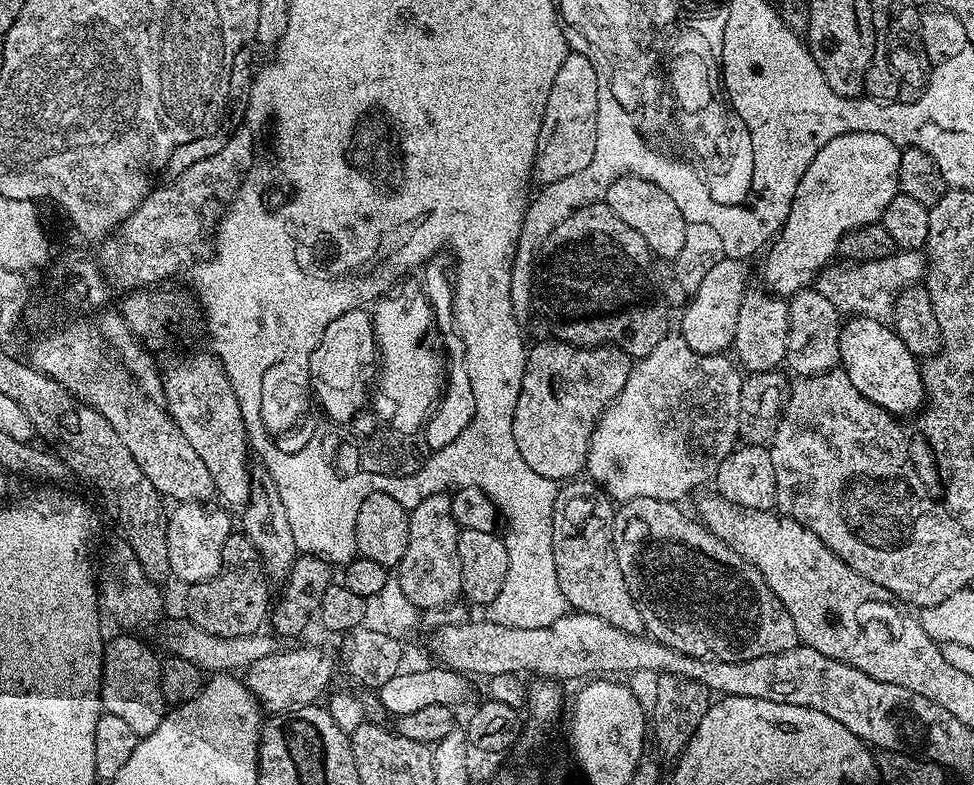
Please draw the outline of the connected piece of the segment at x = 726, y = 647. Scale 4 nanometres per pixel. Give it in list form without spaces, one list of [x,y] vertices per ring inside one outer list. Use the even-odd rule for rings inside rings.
[[[626,500],[614,512],[612,549],[642,614],[644,632],[674,650],[682,650],[682,654],[726,662],[762,658],[762,654],[778,654],[797,647],[794,618],[770,590],[766,578],[703,524],[693,517],[692,521],[680,507],[670,500]]]

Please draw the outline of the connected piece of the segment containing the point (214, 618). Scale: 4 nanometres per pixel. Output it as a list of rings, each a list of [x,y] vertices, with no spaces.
[[[233,531],[232,535],[226,538],[226,546],[222,546],[222,566],[214,578],[206,582],[187,585],[184,596],[184,608],[187,619],[191,620],[194,626],[206,630],[206,634],[214,634],[218,638],[242,638],[252,636],[255,632],[265,627],[270,616],[270,600],[268,604],[268,587],[270,581],[264,570],[264,564],[260,561],[260,555],[254,550],[254,546],[244,537],[243,531]]]

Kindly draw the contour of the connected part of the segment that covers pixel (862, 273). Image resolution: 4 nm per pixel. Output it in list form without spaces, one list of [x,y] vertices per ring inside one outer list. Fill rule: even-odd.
[[[897,250],[886,258],[843,263],[833,262],[827,268],[820,269],[814,287],[818,294],[822,294],[822,298],[828,299],[830,306],[834,306],[837,312],[849,317],[887,317],[900,291],[909,288],[911,284],[920,284],[926,275],[926,256],[920,250]]]

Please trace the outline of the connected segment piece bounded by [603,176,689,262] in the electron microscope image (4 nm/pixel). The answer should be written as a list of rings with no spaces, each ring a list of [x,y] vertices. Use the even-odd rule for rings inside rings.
[[[620,176],[612,183],[610,190],[606,190],[603,203],[607,204],[610,210],[614,210],[614,214],[622,218],[622,222],[632,224],[634,230],[638,230],[638,234],[646,238],[653,257],[665,256],[665,261],[675,261],[682,250],[689,223],[682,210],[678,210],[678,206],[670,202],[670,194],[666,194],[646,178]]]

